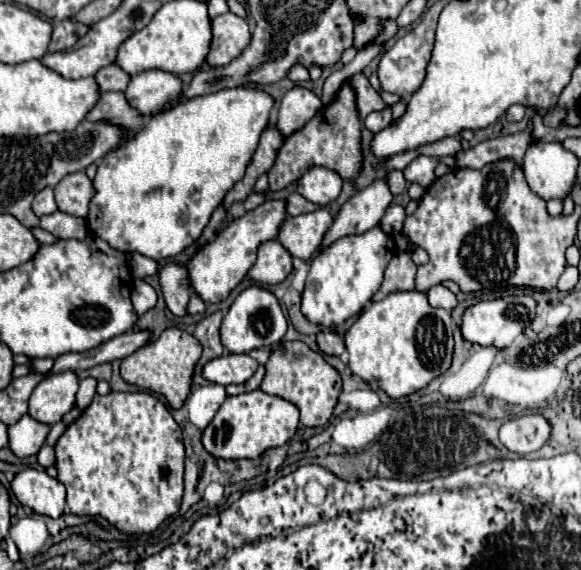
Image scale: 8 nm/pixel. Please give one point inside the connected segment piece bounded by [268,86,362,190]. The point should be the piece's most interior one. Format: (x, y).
(331, 139)

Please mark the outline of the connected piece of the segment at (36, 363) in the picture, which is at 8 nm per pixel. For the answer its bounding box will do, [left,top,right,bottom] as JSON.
[30,358,54,374]

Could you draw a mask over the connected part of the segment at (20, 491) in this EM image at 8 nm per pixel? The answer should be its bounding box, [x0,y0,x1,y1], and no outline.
[10,468,64,518]

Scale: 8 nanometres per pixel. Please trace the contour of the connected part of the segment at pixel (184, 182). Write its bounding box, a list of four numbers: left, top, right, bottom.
[86,88,272,262]

